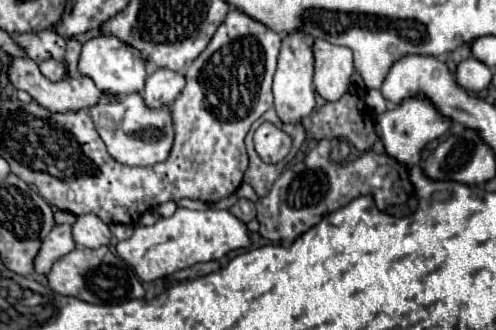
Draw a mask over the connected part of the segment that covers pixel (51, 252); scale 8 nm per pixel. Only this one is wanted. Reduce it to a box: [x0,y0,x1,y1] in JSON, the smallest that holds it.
[33,224,75,274]

